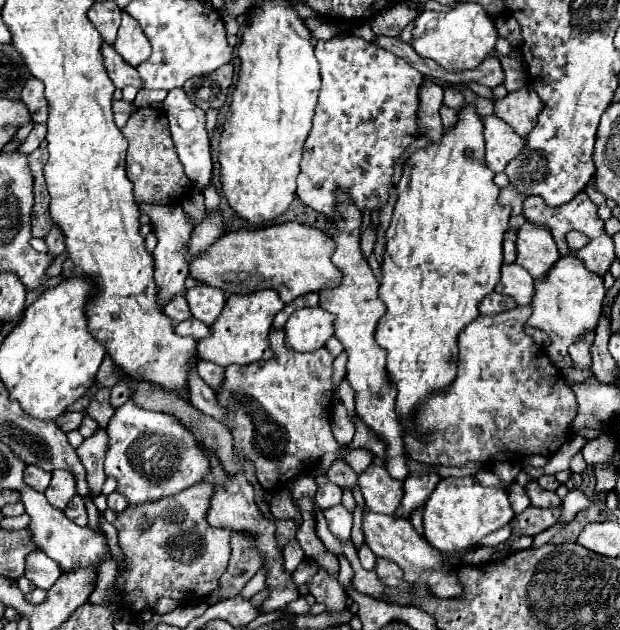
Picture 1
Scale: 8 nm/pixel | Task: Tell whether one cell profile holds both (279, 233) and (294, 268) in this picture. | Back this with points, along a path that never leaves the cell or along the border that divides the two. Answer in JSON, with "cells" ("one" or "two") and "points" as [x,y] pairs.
{"cells":"one","points":[[288,247]]}

